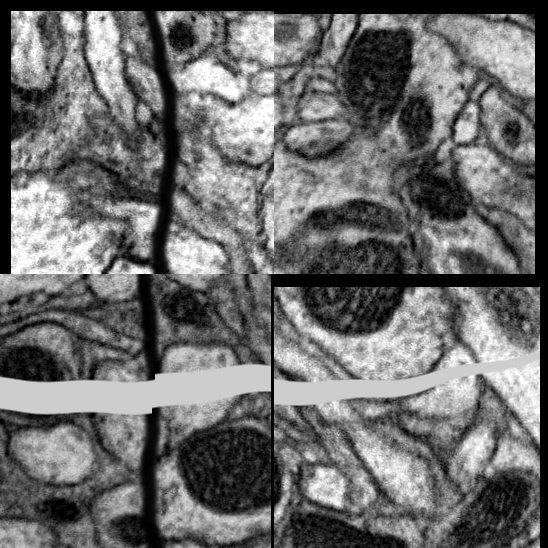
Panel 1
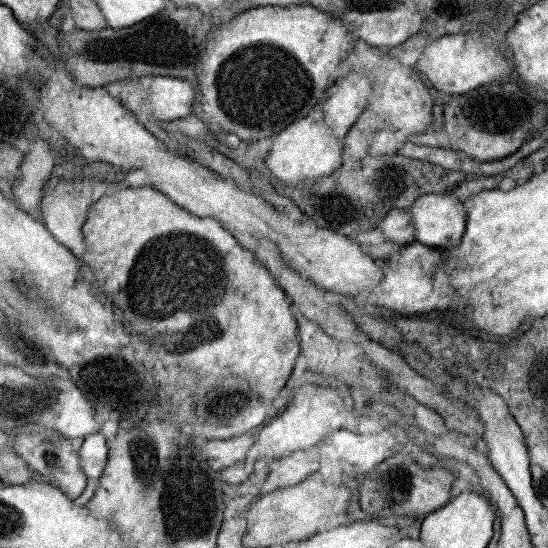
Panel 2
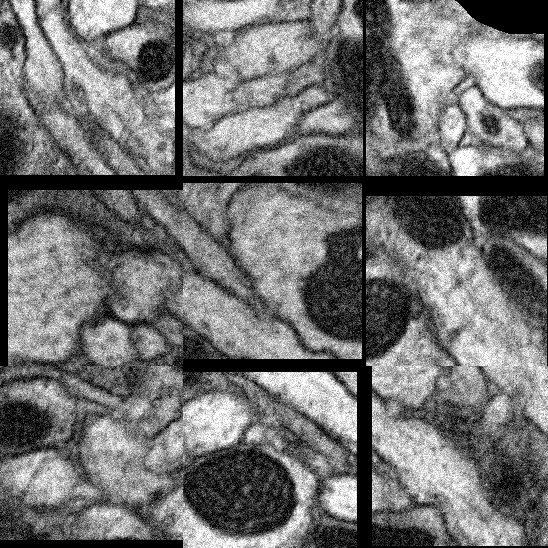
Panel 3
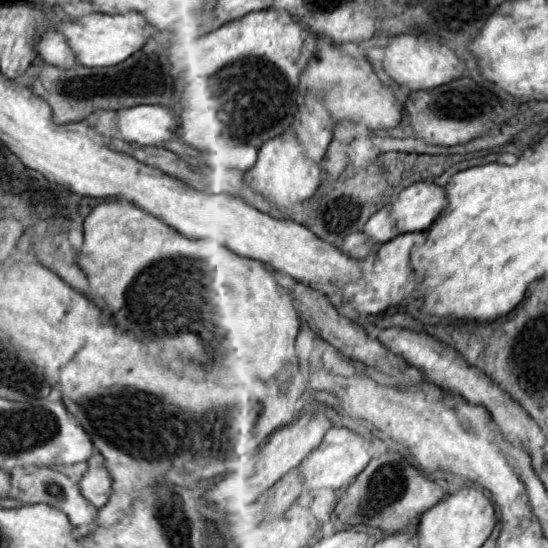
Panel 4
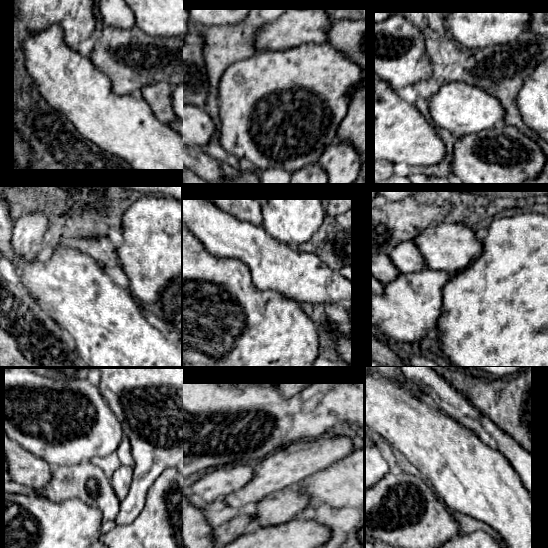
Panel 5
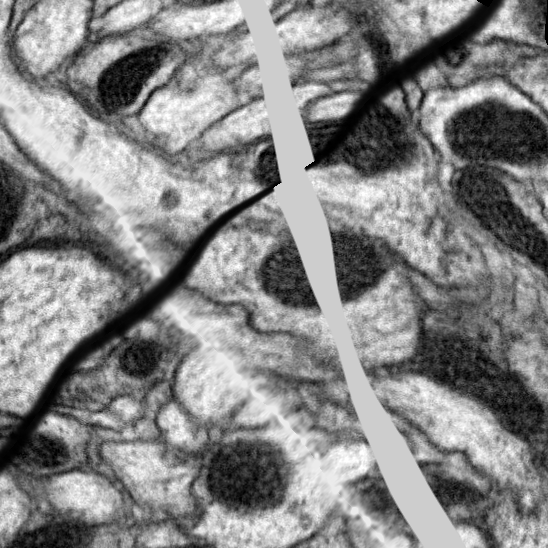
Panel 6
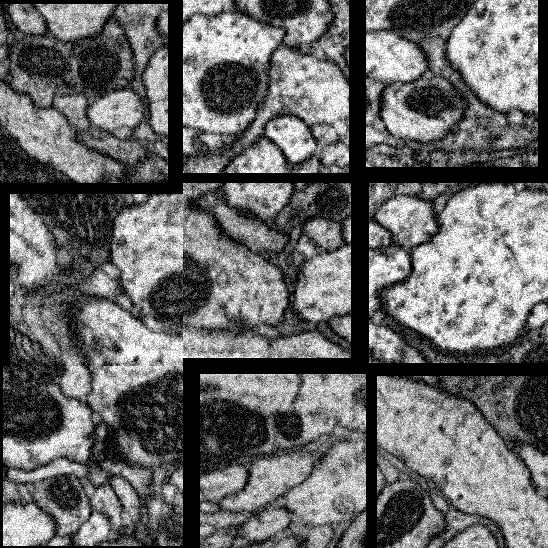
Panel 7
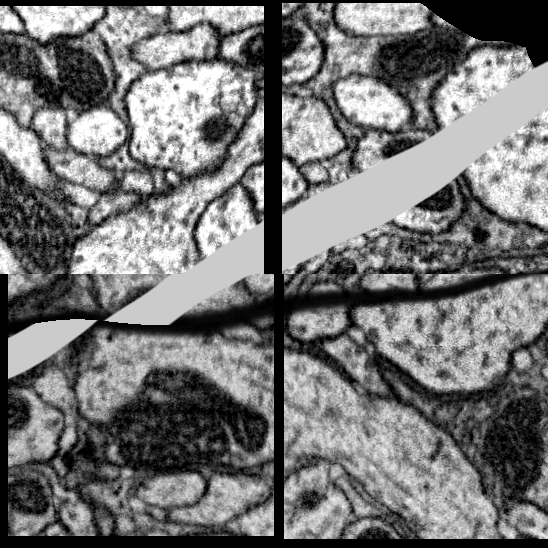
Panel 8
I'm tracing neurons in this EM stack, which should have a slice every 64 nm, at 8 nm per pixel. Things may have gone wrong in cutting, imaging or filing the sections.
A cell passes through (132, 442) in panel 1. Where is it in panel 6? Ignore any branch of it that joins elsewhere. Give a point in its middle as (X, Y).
(156, 475)

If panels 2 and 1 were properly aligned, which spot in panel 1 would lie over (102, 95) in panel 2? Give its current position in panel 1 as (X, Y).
(401, 505)

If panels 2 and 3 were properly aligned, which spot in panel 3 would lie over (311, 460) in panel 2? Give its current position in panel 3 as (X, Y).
(231, 101)

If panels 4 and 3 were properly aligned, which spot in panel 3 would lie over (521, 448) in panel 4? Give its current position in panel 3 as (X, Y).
(33, 58)

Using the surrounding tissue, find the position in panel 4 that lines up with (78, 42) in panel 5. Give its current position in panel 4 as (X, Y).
(14, 79)

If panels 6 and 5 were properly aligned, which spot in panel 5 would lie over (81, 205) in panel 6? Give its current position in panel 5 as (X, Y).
(456, 411)

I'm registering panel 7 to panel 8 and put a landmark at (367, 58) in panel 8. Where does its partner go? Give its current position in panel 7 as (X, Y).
(373, 16)

